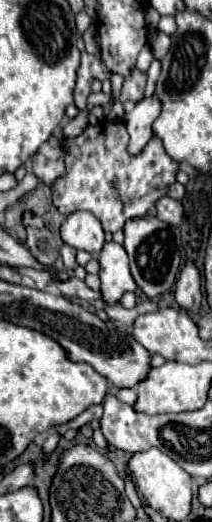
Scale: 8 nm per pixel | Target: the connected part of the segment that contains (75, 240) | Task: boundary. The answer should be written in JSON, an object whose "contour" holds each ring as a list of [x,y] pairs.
{"contour":[[[79,210],[67,216],[61,226],[61,238],[65,244],[77,250],[87,250],[91,254],[99,254],[105,244],[105,234],[99,218],[87,210]]]}

